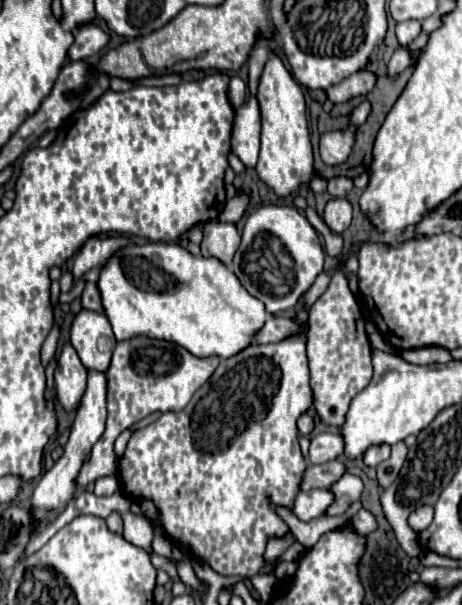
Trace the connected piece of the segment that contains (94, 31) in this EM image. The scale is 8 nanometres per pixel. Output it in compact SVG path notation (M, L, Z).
M84 26L84 28L76 30L74 36L76 36L76 40L68 50L68 56L72 60L82 60L82 58L94 56L110 42L110 36L98 26Z

